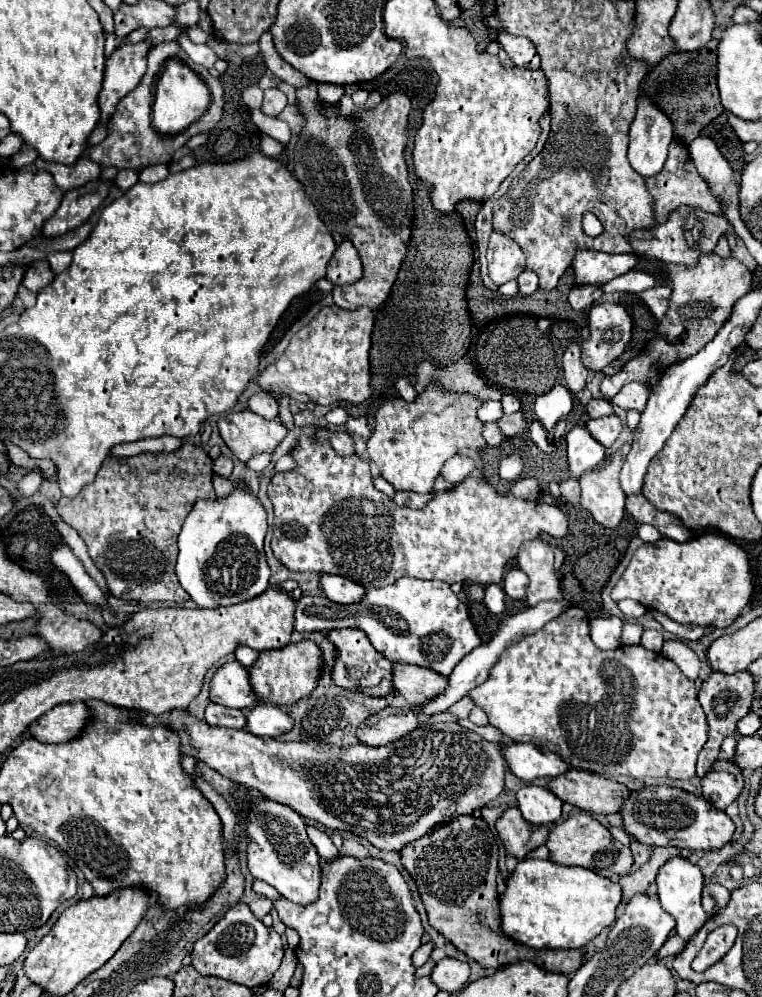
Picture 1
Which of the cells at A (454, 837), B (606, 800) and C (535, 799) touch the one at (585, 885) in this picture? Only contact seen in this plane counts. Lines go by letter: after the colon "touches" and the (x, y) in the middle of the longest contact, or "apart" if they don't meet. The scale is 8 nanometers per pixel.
A: touches (524, 943)
B: apart
C: apart

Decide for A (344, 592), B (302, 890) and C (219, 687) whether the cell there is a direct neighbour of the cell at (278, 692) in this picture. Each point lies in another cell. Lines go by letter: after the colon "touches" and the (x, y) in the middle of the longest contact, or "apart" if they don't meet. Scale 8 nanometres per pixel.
A: apart
B: apart
C: touches (252, 687)

